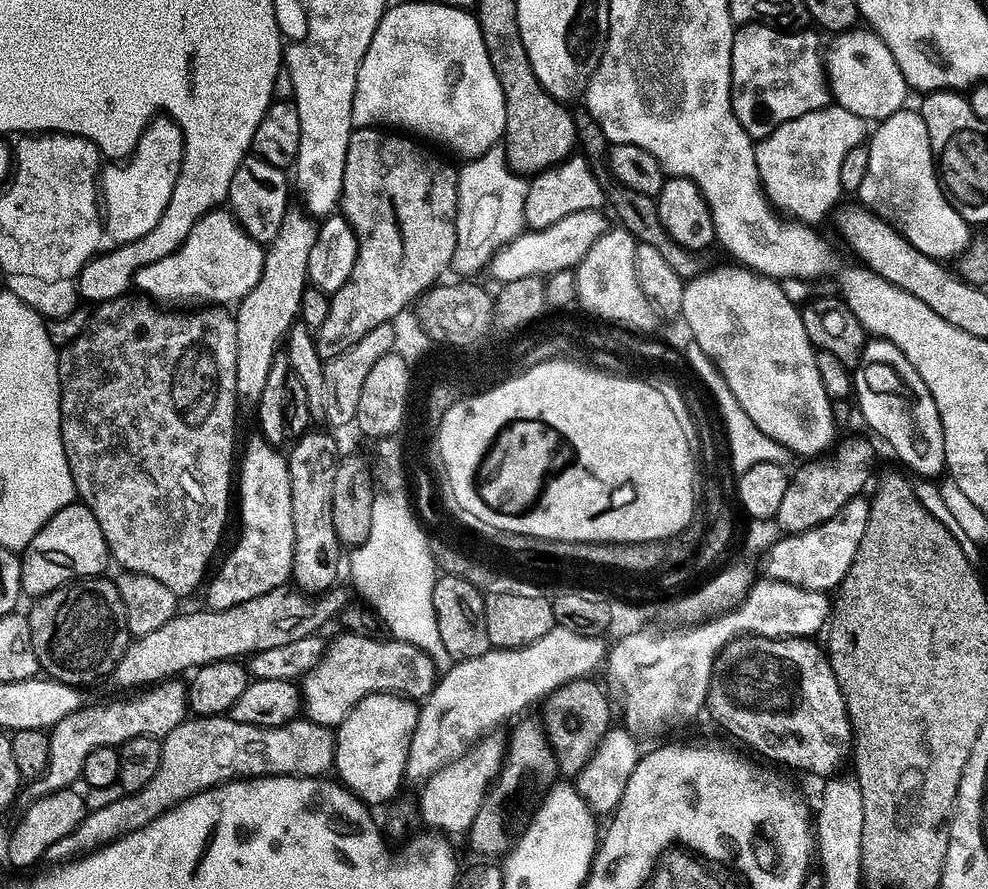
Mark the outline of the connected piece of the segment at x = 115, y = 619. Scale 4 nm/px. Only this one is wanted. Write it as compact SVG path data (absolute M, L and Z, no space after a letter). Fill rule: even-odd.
M108 579L73 582L33 603L36 605L27 613L27 618L45 677L83 689L84 684L96 684L115 673L134 638L128 629L126 606L122 606L122 594L118 594L116 580Z

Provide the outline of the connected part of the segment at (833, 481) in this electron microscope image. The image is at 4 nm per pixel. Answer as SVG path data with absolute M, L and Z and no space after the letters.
M843 440L839 441L830 458L805 463L808 465L797 476L795 473L791 477L786 498L782 498L782 510L778 510L774 521L775 527L781 528L781 533L800 536L821 527L861 495L860 491L867 486L868 479L872 476L876 452L868 440Z

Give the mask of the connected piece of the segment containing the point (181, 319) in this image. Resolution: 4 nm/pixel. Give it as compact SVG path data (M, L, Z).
M132 299L112 300L109 304L99 305L91 313L85 332L60 352L62 442L66 458L70 462L70 474L74 478L77 497L91 510L94 518L98 518L98 526L102 526L111 559L115 563L117 560L124 572L158 578L162 586L170 586L170 590L174 590L176 597L185 598L184 596L194 595L199 590L200 583L201 588L205 583L209 575L208 567L211 566L212 559L224 540L224 531L228 528L228 511L231 508L233 511L234 508L234 469L238 464L236 407L241 407L242 404L238 395L238 326L235 315L220 306L192 311L161 310L143 299Z

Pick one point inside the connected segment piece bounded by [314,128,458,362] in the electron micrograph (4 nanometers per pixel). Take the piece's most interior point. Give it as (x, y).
(402, 200)

